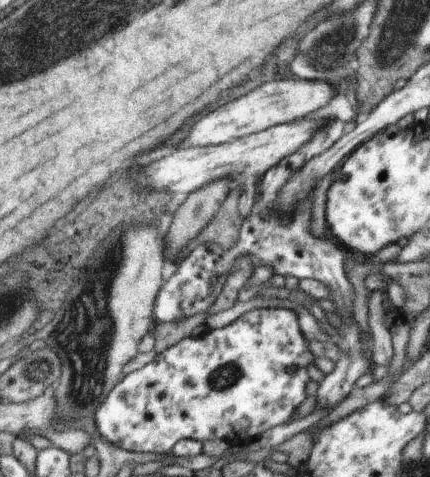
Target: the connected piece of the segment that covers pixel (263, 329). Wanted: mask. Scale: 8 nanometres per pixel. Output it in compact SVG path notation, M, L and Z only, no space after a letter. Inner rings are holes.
M281 307L250 310L236 318L231 324L219 329L211 329L199 338L188 337L182 339L174 346L157 354L143 368L127 374L110 391L105 402L99 405L98 410L96 410L94 414L95 428L108 443L118 445L121 449L132 452L170 453L175 444L182 439L203 441L222 438L231 444L246 446L251 441L262 440L262 436L266 436L266 432L274 432L274 426L278 426L278 424L294 424L294 420L298 420L296 418L298 410L300 410L300 416L302 416L302 408L306 408L306 396L310 396L310 364L314 364L315 358L309 349L306 332L302 332L302 316L298 316L298 312Z

